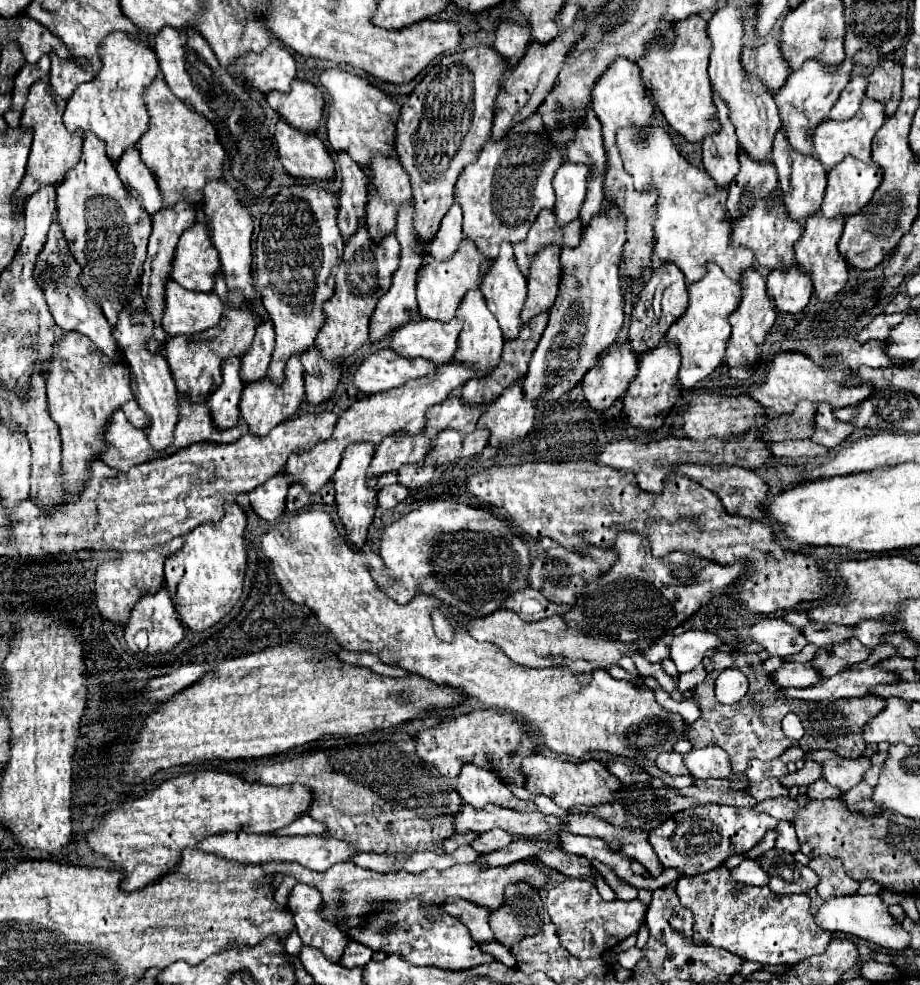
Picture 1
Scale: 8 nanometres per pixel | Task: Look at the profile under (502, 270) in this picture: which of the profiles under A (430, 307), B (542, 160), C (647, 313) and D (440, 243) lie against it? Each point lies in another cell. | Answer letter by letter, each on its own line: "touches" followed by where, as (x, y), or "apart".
A: touches (484, 274)
B: touches (499, 248)
C: apart
D: apart

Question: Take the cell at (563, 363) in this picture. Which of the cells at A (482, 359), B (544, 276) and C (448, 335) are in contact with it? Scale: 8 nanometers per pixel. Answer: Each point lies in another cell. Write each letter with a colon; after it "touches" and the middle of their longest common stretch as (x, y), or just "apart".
A: apart
B: touches (560, 280)
C: apart

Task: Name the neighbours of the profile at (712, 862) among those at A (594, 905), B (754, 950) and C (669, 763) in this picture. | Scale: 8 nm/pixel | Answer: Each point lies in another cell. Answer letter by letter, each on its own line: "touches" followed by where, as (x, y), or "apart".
A: apart
B: touches (704, 872)
C: apart

